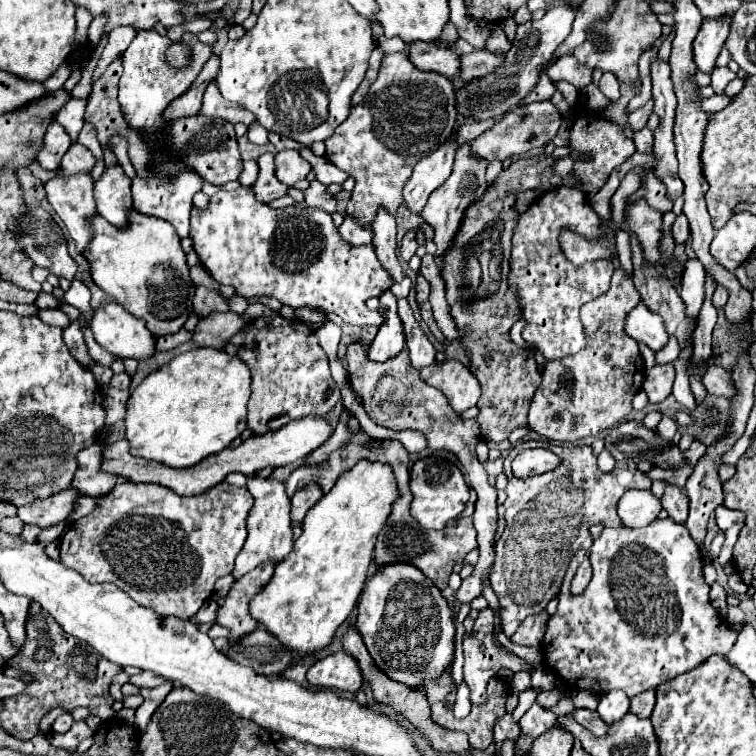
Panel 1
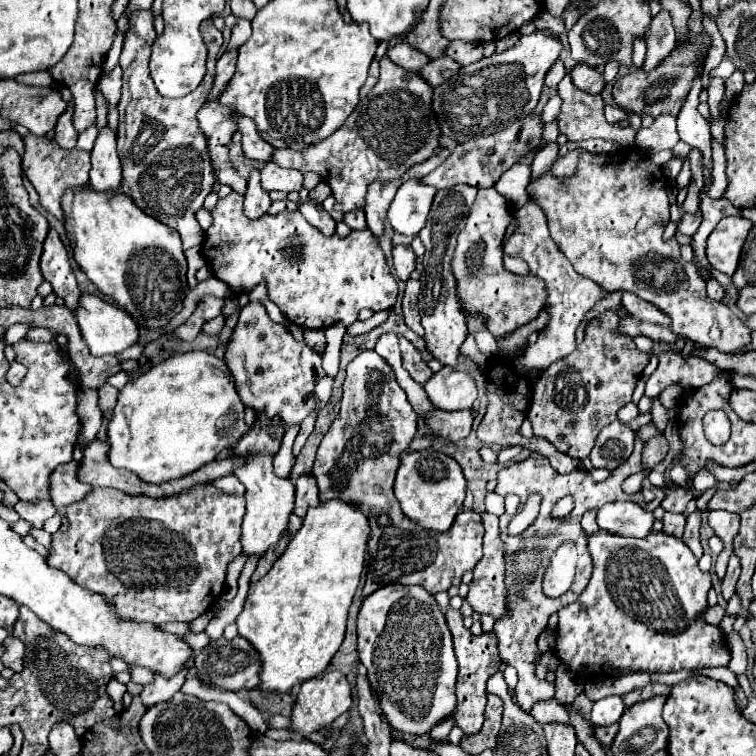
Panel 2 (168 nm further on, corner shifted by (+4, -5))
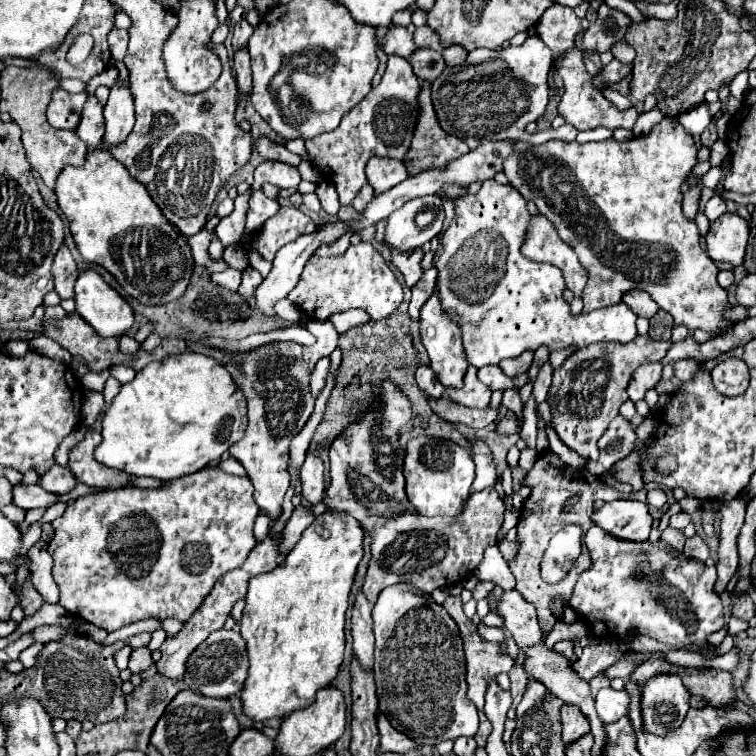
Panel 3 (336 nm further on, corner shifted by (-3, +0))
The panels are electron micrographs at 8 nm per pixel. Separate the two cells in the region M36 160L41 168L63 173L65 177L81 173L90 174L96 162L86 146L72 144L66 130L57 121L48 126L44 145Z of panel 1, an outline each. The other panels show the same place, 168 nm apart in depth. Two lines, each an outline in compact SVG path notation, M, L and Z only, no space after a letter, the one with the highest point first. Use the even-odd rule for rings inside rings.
M53 121L48 126L48 133L45 134L44 145L37 154L37 162L39 166L45 170L59 172L58 167L63 159L66 150L71 147L72 142L66 130L61 124Z
M75 143L66 150L58 169L65 177L72 177L74 174L81 173L90 174L95 162L95 157L86 146Z

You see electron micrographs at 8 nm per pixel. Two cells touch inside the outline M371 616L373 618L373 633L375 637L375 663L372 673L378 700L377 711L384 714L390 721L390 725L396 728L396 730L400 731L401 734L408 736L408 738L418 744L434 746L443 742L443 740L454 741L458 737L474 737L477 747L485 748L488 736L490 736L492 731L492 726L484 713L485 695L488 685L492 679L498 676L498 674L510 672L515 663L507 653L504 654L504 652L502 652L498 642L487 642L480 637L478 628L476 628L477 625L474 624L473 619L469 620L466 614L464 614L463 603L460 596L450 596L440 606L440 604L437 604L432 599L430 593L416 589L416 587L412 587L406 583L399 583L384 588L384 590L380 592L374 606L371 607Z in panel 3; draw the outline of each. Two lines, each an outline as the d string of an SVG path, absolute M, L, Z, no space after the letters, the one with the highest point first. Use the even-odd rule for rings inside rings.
M399 583L393 586L384 588L380 592L374 606L371 607L371 616L373 618L373 633L375 637L375 663L373 667L373 678L375 681L376 694L378 700L379 713L384 714L386 718L390 721L396 730L400 731L401 734L408 736L418 744L427 744L434 746L443 740L456 740L458 737L473 737L478 731L479 717L477 714L477 708L474 703L470 702L467 697L467 682L465 680L466 676L466 661L465 654L463 650L462 637L459 632L459 628L454 622L454 619L450 617L450 614L446 612L443 606L437 604L430 596L430 593L416 589L406 583Z
M450 596L441 606L443 606L444 609L446 609L446 612L450 614L450 617L454 619L454 622L456 622L462 637L463 650L466 661L465 680L467 682L467 697L468 700L470 700L470 702L474 703L476 706L477 714L479 717L478 731L473 737L477 747L479 746L480 748L485 748L488 736L490 736L492 731L492 726L489 723L486 714L484 713L485 695L488 689L488 685L492 679L498 676L498 674L510 672L513 664L515 663L507 653L504 654L504 652L502 652L498 642L487 642L480 637L478 628L476 628L477 625L474 624L473 619L469 620L466 614L464 614L463 603L460 599L460 596Z

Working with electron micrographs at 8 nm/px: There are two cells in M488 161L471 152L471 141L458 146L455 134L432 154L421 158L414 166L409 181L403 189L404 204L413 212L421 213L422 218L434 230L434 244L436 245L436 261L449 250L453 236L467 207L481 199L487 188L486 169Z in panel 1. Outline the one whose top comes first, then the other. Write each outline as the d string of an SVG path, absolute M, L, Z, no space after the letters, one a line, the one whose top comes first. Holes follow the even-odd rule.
M452 134L432 154L417 162L402 193L404 204L409 210L418 213L423 211L431 192L449 178L453 171L457 149L459 146L456 137Z
M471 141L465 142L457 149L455 162L453 165L452 174L445 181L444 184L435 188L427 203L421 211L422 218L434 230L434 244L436 245L436 261L440 263L440 257L449 250L453 236L456 234L459 223L463 218L467 207L471 206L474 202L481 199L483 193L487 188L486 169L488 161L485 158L480 158L471 152Z

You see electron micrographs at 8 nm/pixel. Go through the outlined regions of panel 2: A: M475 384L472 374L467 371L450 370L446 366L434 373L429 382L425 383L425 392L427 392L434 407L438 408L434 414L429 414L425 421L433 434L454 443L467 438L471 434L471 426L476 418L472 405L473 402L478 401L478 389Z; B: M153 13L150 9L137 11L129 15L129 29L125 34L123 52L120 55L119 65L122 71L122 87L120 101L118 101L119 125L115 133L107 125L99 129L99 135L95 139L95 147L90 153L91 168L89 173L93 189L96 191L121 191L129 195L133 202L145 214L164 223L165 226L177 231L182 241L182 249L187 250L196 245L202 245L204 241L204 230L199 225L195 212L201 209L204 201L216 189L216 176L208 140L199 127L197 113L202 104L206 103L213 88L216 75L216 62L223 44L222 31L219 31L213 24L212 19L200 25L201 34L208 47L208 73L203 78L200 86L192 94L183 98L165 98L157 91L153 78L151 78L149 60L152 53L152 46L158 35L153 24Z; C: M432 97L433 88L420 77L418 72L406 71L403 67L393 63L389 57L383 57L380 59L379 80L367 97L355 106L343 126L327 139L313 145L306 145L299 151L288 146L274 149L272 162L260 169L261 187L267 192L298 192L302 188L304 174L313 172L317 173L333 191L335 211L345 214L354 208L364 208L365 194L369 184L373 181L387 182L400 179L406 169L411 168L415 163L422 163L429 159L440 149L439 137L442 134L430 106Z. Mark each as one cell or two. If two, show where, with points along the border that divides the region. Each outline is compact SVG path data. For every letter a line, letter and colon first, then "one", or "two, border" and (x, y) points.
A: two, border (471, 408), (453, 411), (438, 410)
B: two, border (116, 132), (116, 149), (121, 168), (120, 190)
C: two, border (272, 162), (275, 161), (283, 167), (293, 168), (304, 173)

